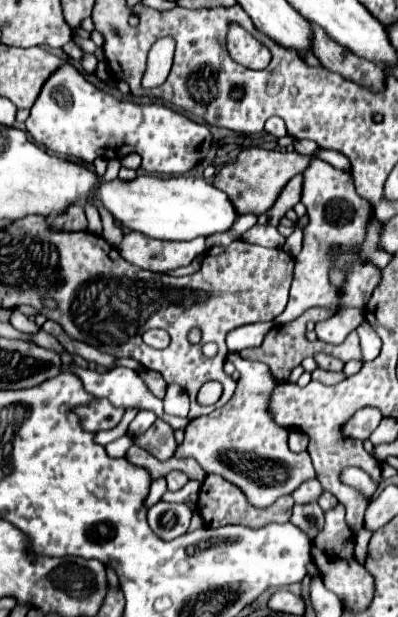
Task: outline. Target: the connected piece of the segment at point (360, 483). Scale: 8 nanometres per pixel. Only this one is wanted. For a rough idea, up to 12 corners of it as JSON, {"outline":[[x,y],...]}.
{"outline":[[345,467],[339,479],[373,497],[377,481],[359,467]]}

